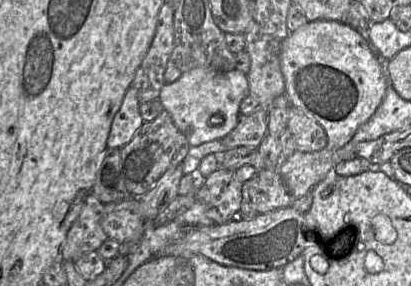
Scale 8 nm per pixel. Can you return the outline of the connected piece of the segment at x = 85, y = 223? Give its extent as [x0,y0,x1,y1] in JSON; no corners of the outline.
[62,193,108,262]

